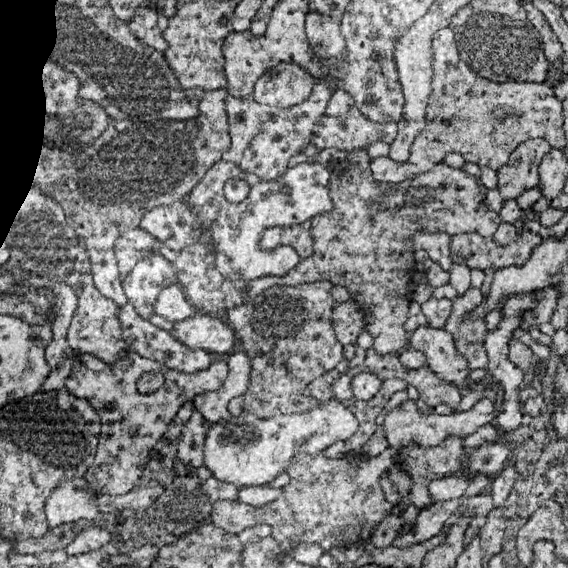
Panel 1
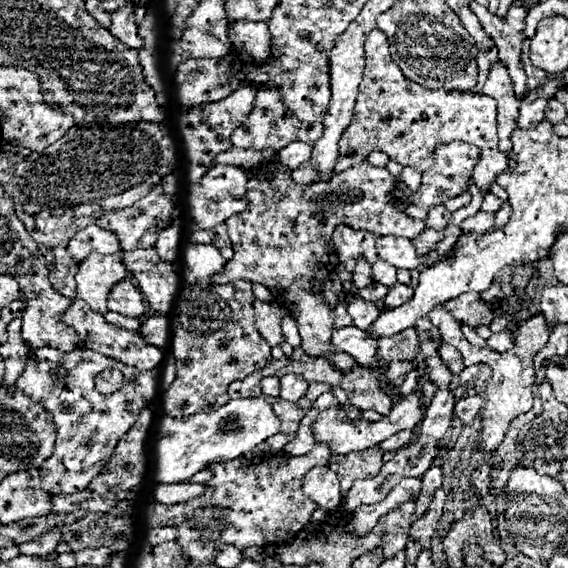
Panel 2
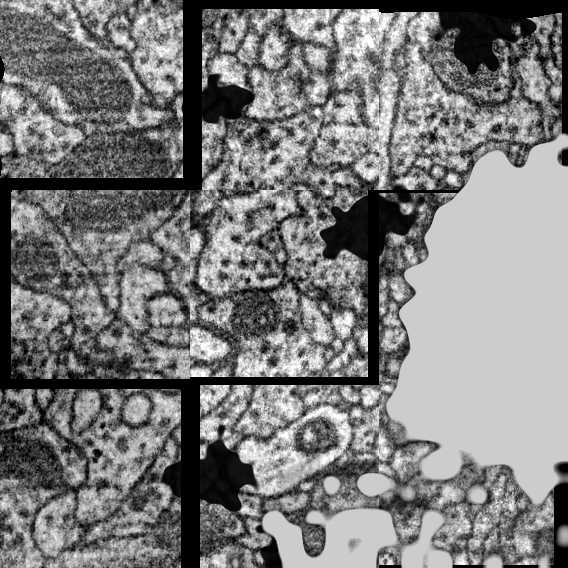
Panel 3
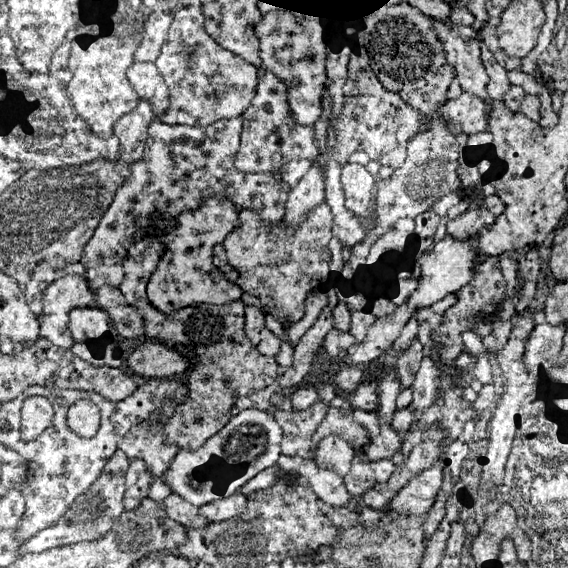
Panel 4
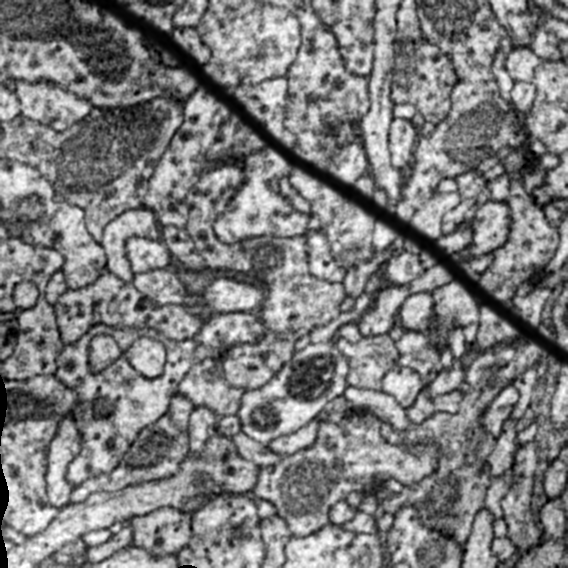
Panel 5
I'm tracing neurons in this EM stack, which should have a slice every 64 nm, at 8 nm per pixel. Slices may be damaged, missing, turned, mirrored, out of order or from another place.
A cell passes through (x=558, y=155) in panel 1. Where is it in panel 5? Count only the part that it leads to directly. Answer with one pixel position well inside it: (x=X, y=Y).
(x=523, y=95)

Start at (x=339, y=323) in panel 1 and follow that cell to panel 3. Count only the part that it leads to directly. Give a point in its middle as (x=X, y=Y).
(x=319, y=327)

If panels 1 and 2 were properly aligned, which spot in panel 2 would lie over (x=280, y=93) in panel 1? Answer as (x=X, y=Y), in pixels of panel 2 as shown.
(x=197, y=93)

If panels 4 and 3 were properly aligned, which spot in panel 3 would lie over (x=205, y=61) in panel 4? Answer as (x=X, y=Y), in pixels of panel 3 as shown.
(x=286, y=55)

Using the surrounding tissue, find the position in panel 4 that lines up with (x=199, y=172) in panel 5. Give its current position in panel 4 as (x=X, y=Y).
(x=134, y=236)

